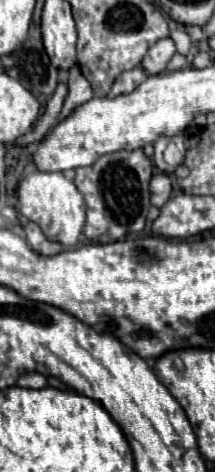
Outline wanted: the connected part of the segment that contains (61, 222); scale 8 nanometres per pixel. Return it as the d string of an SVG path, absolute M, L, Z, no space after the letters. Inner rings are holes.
M30 171L18 187L18 201L20 213L28 219L38 223L38 227L48 235L48 239L56 239L62 245L76 245L86 221L86 203L82 193L76 189L72 179L66 179L64 173L44 173L44 171Z

